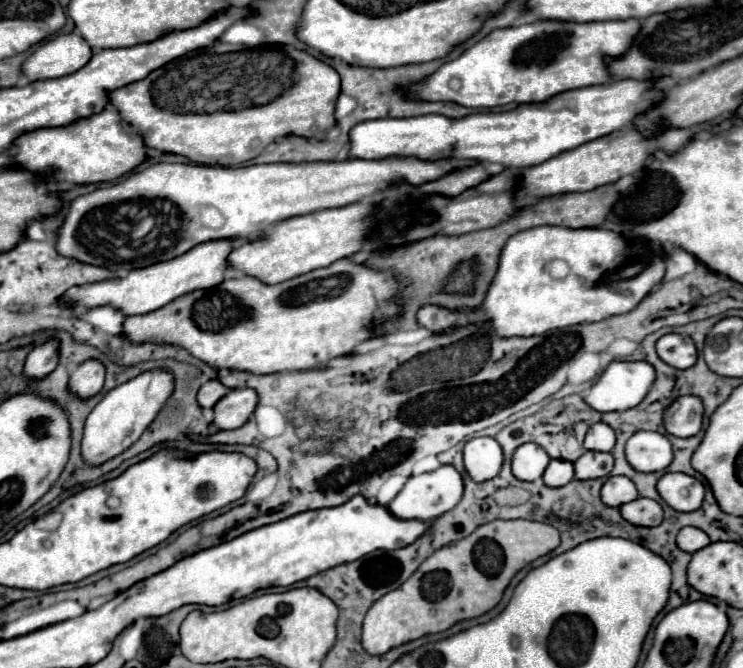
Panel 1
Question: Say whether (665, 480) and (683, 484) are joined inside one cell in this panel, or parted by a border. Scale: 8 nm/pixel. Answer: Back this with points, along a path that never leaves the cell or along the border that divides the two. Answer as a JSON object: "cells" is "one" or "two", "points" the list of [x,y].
{"cells":"one","points":[[674,486]]}

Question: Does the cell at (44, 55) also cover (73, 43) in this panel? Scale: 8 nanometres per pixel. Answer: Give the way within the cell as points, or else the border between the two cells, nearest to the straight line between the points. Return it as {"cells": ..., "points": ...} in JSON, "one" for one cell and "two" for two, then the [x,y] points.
{"cells":"one","points":[[57,50]]}

